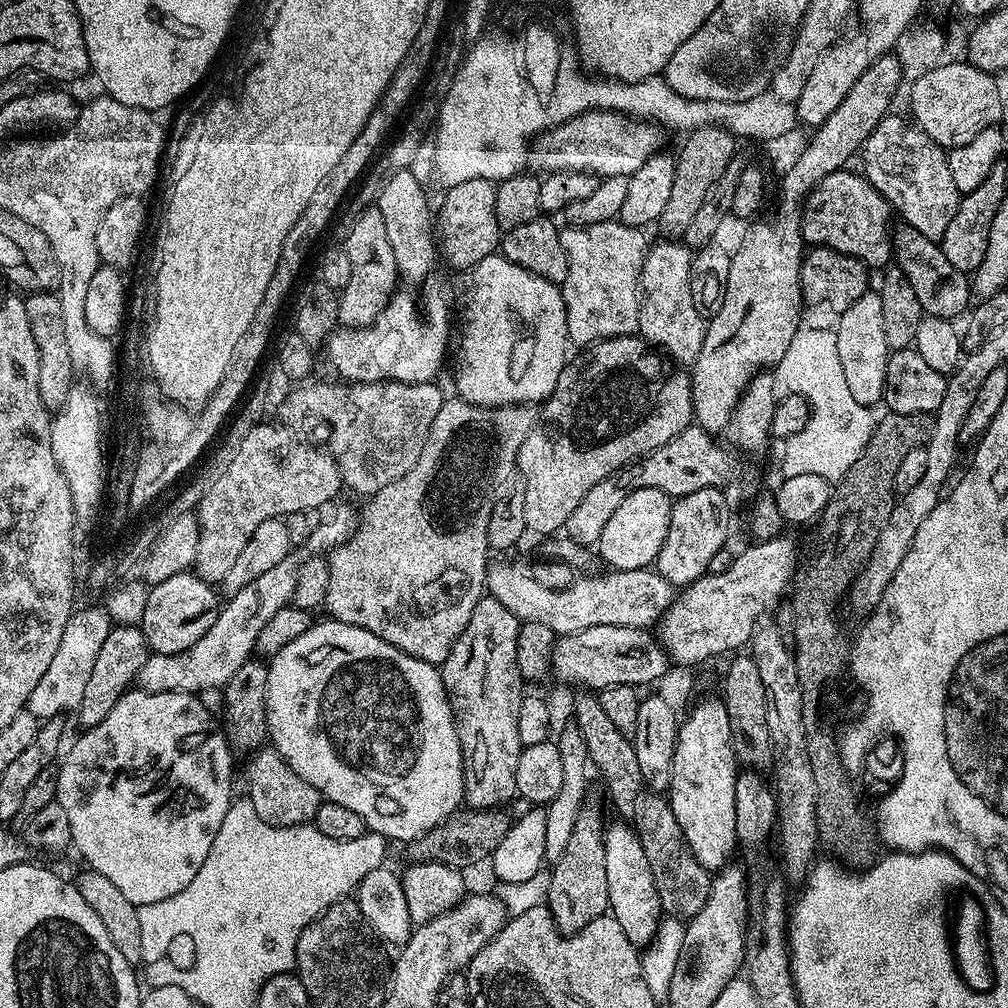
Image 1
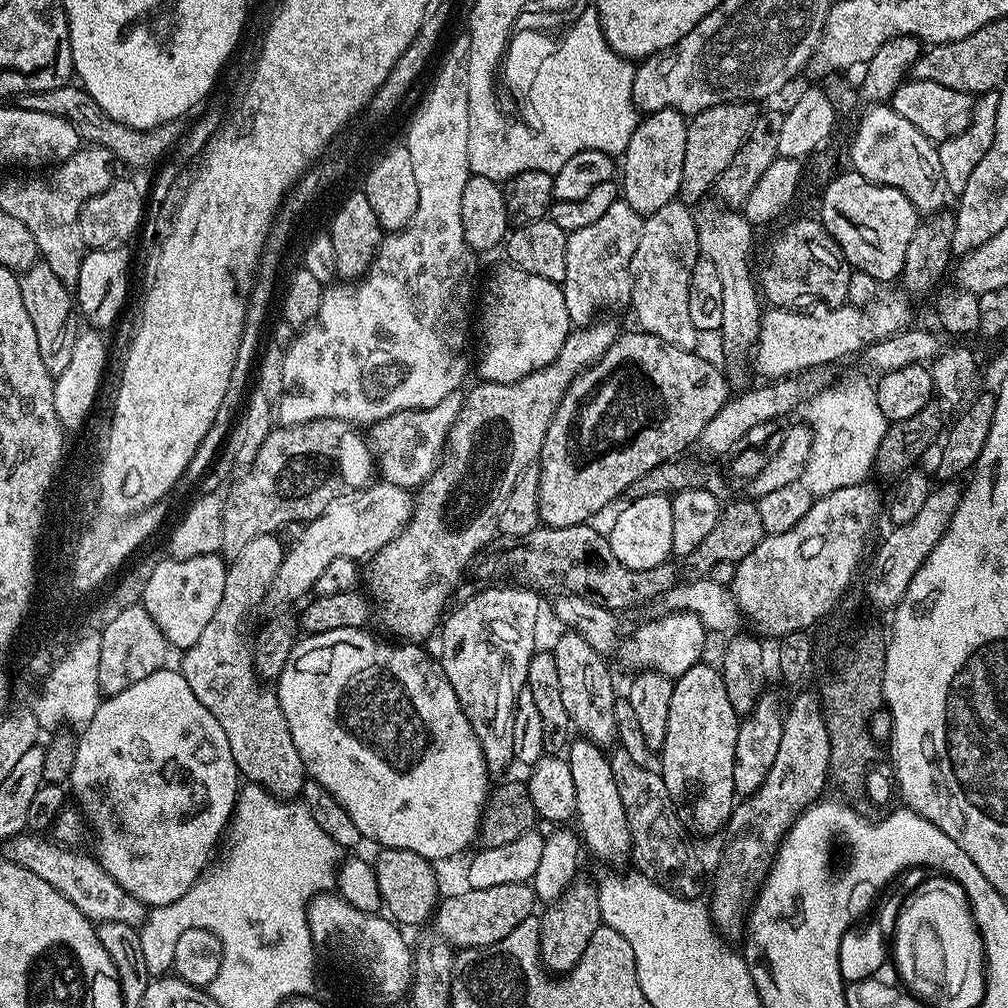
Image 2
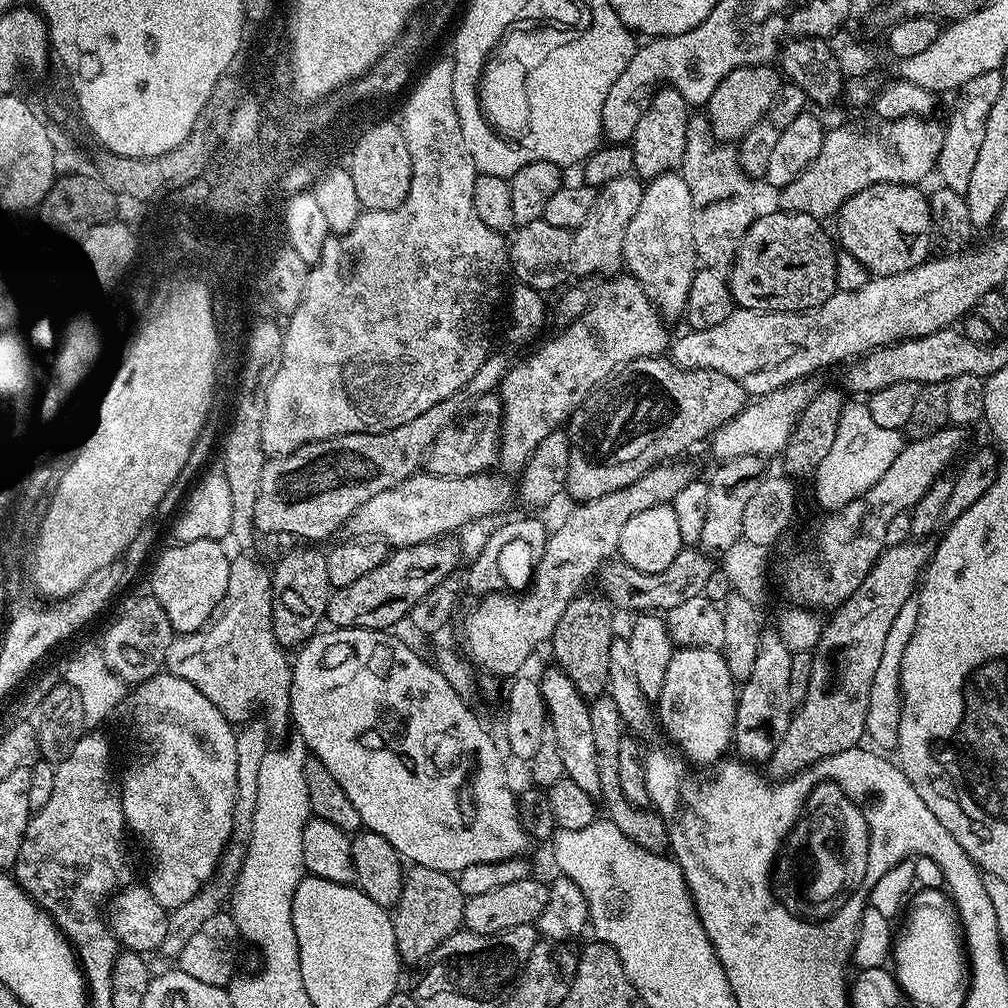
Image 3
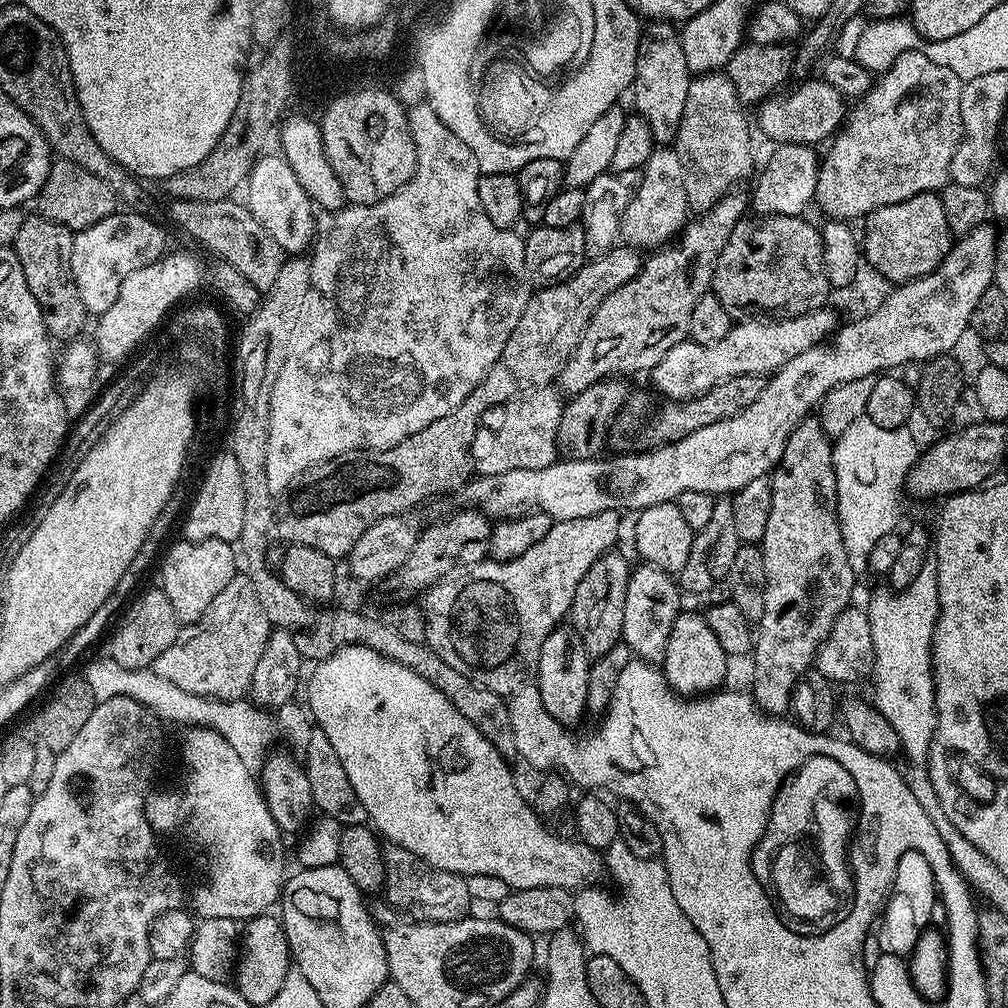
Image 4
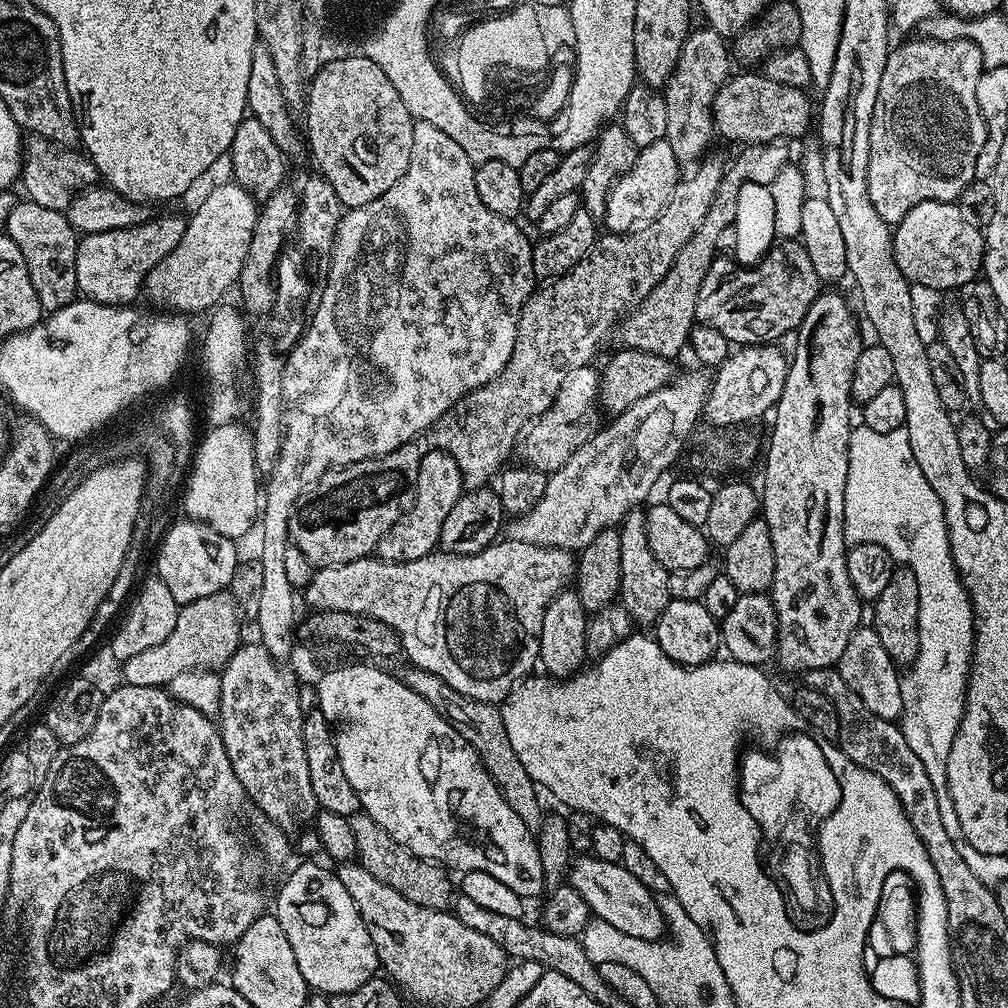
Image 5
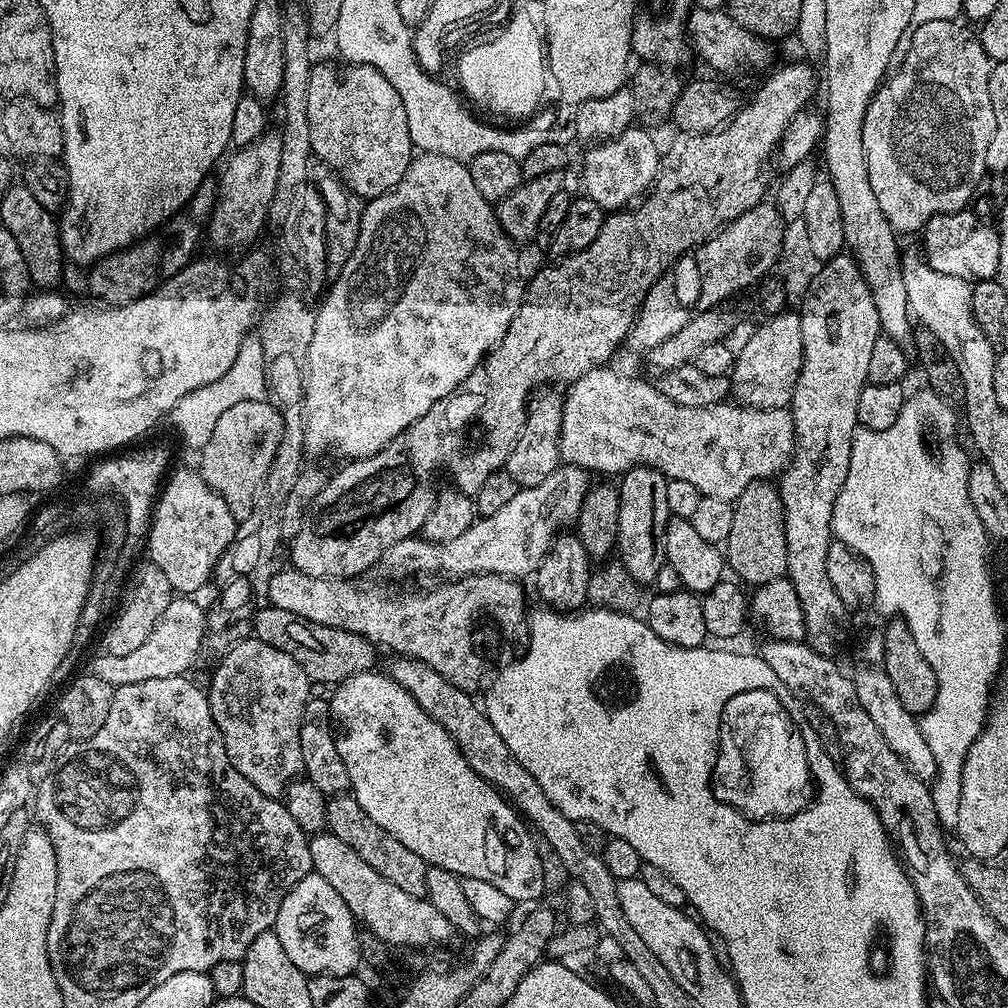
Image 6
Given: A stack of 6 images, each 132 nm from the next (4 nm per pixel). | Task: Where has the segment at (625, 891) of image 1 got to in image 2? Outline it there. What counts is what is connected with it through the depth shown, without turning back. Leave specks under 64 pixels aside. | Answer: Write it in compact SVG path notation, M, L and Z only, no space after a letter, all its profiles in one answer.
M583 738L573 739L567 746L566 759L576 787L574 824L587 851L589 848L598 859L608 864L620 864L629 859L632 839L626 822L626 810L618 794L618 782L614 782L611 759L606 754L604 756L603 752L599 745Z

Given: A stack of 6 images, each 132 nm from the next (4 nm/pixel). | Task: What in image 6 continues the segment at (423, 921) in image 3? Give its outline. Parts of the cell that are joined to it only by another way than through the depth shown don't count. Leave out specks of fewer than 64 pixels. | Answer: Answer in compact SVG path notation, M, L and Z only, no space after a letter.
M329 796L324 823L327 831L342 838L342 842L353 848L358 858L366 862L366 866L374 866L374 870L378 870L378 874L386 878L386 882L394 882L394 886L398 886L398 890L406 890L406 894L426 897L426 874L430 866L422 858L418 858L414 850L402 846L402 842L398 842L394 834L386 834L386 830L382 830L382 826L378 826L378 822L374 822L374 818L370 818L370 814L362 810L362 806L358 806L355 796Z

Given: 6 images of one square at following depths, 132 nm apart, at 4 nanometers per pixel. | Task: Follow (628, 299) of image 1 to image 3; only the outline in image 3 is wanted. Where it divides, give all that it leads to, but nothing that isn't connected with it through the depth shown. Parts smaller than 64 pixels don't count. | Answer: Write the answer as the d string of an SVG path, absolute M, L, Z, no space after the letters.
M632 174L614 178L614 182L600 185L590 218L586 218L586 222L582 222L582 226L572 233L574 242L572 267L577 277L580 275L608 278L621 271L626 226L630 226L630 218L634 218L638 206L642 206L644 190L645 185Z

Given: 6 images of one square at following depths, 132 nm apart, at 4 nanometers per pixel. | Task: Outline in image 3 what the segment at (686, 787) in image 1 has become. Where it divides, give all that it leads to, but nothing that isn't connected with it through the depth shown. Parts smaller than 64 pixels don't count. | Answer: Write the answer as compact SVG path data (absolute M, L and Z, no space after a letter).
M677 647L670 658L666 682L658 697L659 727L660 724L664 727L665 734L673 740L671 743L679 749L685 760L693 765L715 765L727 753L724 751L727 748L729 751L734 744L732 731L736 725L737 695L738 681L726 667L723 651Z

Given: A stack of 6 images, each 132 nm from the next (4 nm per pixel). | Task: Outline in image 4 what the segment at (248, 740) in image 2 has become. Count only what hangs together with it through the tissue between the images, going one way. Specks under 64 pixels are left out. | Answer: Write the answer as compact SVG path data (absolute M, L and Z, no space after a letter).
M238 574L206 606L202 618L177 631L176 641L158 654L151 669L190 694L209 696L211 700L238 700L251 689L258 658L262 658L273 630L258 602L258 594L254 594L254 586L247 575Z

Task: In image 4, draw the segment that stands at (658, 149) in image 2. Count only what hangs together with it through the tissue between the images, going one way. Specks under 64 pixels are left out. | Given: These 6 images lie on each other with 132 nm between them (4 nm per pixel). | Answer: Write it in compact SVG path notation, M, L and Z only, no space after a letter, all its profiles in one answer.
M652 22L649 25L640 34L636 73L630 92L636 95L635 111L650 126L650 134L657 145L668 146L675 141L680 129L682 109L686 107L694 73L688 68L686 54L682 54L682 42L677 29L668 22Z

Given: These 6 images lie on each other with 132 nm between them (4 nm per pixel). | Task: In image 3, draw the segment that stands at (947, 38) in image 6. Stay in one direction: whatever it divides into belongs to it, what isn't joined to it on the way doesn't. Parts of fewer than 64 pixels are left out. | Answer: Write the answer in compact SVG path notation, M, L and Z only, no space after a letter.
M906 116L897 120L885 120L879 126L880 136L876 132L863 132L860 128L831 128L824 133L822 150L794 182L779 189L779 207L786 212L801 212L817 218L835 217L836 213L854 194L866 190L875 184L915 184L919 185L929 175L935 173L938 154L942 150L944 138L943 123L927 116Z

